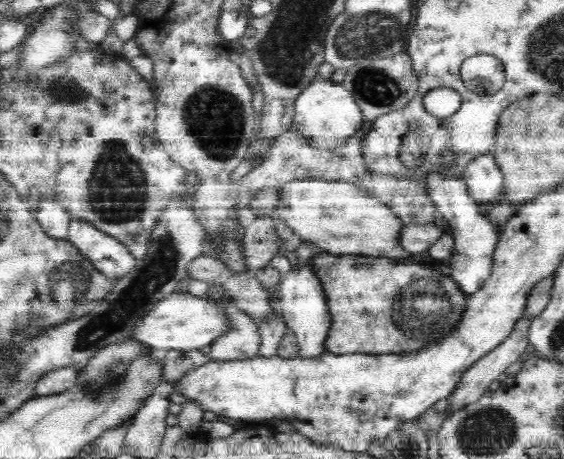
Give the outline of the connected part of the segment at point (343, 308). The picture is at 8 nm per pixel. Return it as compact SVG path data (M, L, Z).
M316 249L310 265L318 281L322 282L323 293L326 294L331 328L325 341L325 351L334 355L418 351L432 339L447 335L466 309L468 295L458 289L451 276L443 274L441 270L431 269L425 263L404 259L394 262L394 259L367 255L334 255Z

